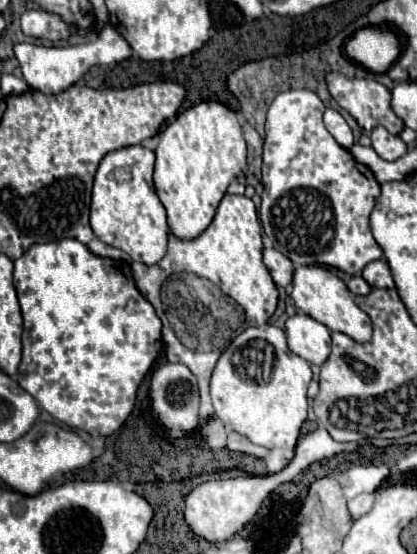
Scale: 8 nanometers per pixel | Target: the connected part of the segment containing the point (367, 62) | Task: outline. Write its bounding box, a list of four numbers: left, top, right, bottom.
[344,27,400,73]

